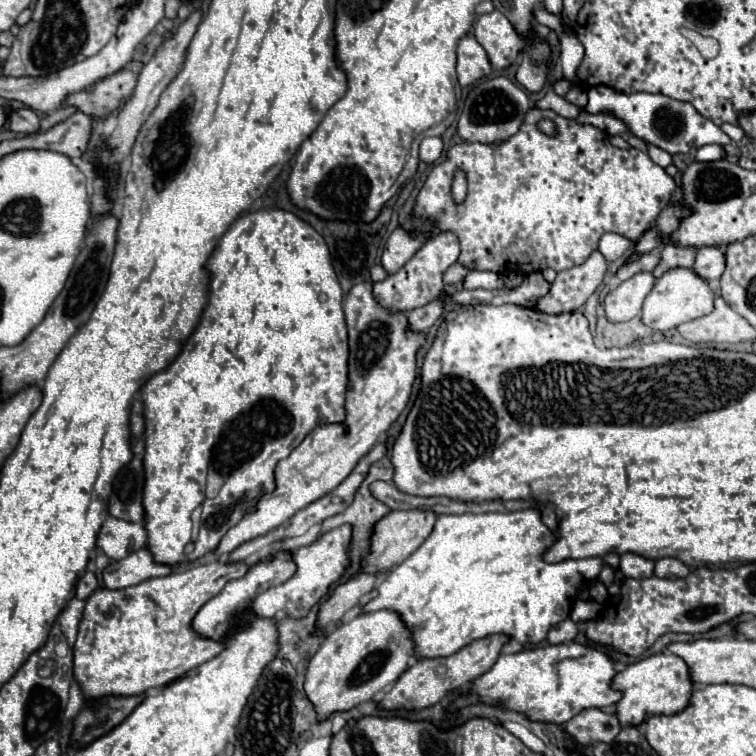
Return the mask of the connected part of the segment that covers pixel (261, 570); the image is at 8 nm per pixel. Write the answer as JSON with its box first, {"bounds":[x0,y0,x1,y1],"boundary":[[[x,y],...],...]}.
{"bounds":[192,552,296,640],"boundary":[[[276,552],[276,554],[272,554],[270,560],[254,564],[254,566],[248,570],[248,574],[246,574],[244,578],[238,578],[238,580],[228,582],[228,584],[222,588],[222,592],[220,592],[218,596],[214,596],[210,602],[206,602],[206,604],[200,608],[200,612],[196,614],[196,618],[194,618],[194,622],[192,622],[192,628],[194,628],[198,634],[202,634],[202,636],[220,640],[222,634],[230,632],[232,614],[244,612],[244,608],[250,604],[250,600],[252,600],[254,596],[258,596],[260,592],[264,592],[264,590],[268,590],[268,588],[272,588],[272,586],[276,586],[276,584],[286,582],[294,572],[296,572],[296,566],[294,566],[294,562],[290,560],[290,554],[288,554],[288,552]]]}

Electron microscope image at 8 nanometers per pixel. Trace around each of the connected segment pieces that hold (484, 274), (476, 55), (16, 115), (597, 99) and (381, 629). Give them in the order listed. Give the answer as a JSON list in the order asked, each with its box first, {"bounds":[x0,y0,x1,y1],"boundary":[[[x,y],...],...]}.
[{"bounds":[464,270,504,290],"boundary":[[[472,270],[466,278],[464,278],[464,288],[486,288],[486,290],[492,290],[492,288],[502,288],[504,286],[504,280],[502,280],[502,274],[498,272],[488,272],[488,270]]]},{"bounds":[456,34,492,86],"boundary":[[[468,34],[460,40],[456,52],[458,52],[456,70],[458,70],[460,86],[470,86],[470,84],[490,76],[492,64],[488,60],[488,54],[472,34]]]},{"bounds":[10,108,40,134],"boundary":[[[30,108],[14,110],[10,112],[10,130],[18,134],[34,134],[40,130],[40,118]]]},{"bounds":[586,86,738,154],"boundary":[[[596,86],[588,92],[588,106],[586,112],[590,114],[598,114],[610,110],[616,118],[620,118],[634,136],[642,138],[644,142],[650,142],[670,154],[678,154],[678,152],[694,152],[700,146],[706,144],[720,144],[724,146],[724,150],[728,154],[738,154],[736,142],[732,142],[722,130],[720,126],[716,126],[712,120],[700,116],[696,112],[696,108],[692,108],[692,104],[688,102],[680,102],[680,100],[672,100],[668,96],[662,94],[646,94],[646,92],[636,92],[636,94],[622,94],[616,92],[608,86]]]},{"bounds":[304,610,416,718],"boundary":[[[378,610],[360,614],[352,622],[328,632],[324,644],[312,656],[304,682],[306,696],[312,700],[320,718],[336,710],[350,710],[390,686],[408,668],[408,658],[416,654],[414,648],[412,632],[398,612]]]}]

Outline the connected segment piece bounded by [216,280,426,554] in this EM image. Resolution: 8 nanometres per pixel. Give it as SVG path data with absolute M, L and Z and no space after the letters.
M370 280L356 284L348 292L348 296L344 300L344 316L346 316L348 336L350 336L350 360L348 360L350 386L348 386L348 394L346 394L346 426L348 426L348 434L344 434L340 424L314 428L304 438L304 442L298 448L294 448L288 458L280 460L280 464L276 466L276 490L272 494L264 494L260 498L256 510L244 514L244 520L240 520L240 524L236 528L228 530L224 540L218 544L216 554L232 552L240 544L282 526L298 510L306 508L314 500L318 500L318 498L326 496L328 492L332 492L344 478L348 478L348 474L354 470L358 460L378 442L380 434L388 432L388 428L396 422L396 418L408 406L410 396L412 396L412 386L414 386L414 380L416 380L416 354L424 346L426 334L424 332L414 332L410 328L408 316L404 312L390 312L384 306L380 306L376 302L376 298L372 296L372 282Z

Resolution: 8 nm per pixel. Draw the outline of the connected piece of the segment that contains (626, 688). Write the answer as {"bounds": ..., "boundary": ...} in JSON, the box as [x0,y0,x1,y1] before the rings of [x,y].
{"bounds":[612,652,694,726],"boundary":[[[660,652],[636,664],[630,664],[624,672],[616,674],[612,686],[622,692],[622,700],[616,706],[616,714],[620,716],[622,726],[638,726],[644,718],[654,714],[678,714],[688,708],[690,696],[694,692],[694,682],[688,674],[688,664],[672,652]]]}

